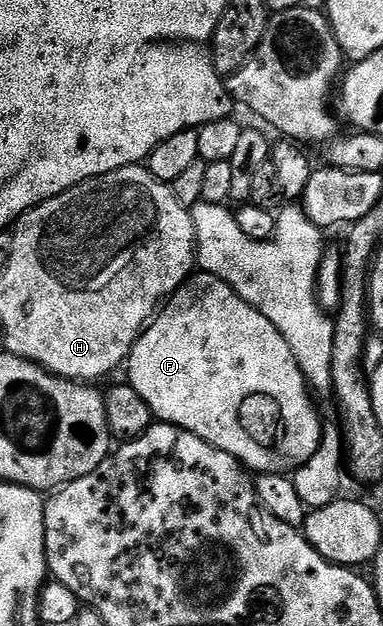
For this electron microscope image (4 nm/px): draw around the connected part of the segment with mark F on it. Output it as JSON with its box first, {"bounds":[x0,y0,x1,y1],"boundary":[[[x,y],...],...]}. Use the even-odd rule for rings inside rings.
{"bounds":[126,272,320,471],"boundary":[[[203,272],[193,273],[172,293],[171,298],[163,303],[162,309],[136,339],[126,359],[127,370],[128,385],[142,396],[142,400],[146,400],[146,404],[150,404],[153,419],[169,422],[171,426],[194,432],[194,436],[206,440],[214,448],[230,452],[230,456],[237,458],[241,466],[249,471],[295,471],[297,466],[310,460],[310,456],[317,448],[320,435],[318,410],[314,405],[308,381],[305,380],[304,373],[300,370],[298,360],[294,360],[294,352],[290,352],[290,344],[286,344],[282,332],[278,332],[278,328],[274,328],[274,324],[270,324],[270,320],[266,320],[266,316],[262,316],[258,308],[246,304],[246,300],[242,300],[242,296],[238,296],[238,292],[234,292],[234,288],[230,288],[230,284],[226,284],[218,276]]]}

